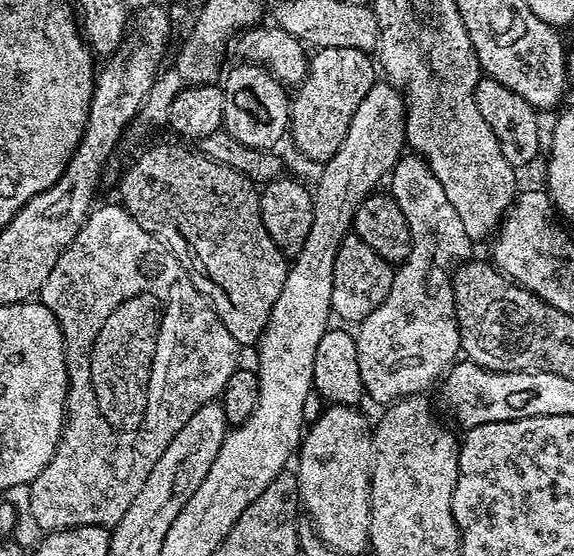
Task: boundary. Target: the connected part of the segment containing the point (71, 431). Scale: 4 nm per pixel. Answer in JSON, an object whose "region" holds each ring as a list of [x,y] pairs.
{"region":[[[96,205],[83,226],[77,232],[77,236],[61,252],[57,264],[53,264],[53,272],[49,272],[49,280],[45,280],[43,287],[39,289],[38,301],[43,303],[49,312],[57,320],[57,324],[63,333],[63,347],[65,348],[65,360],[67,361],[67,417],[63,419],[63,431],[61,440],[57,444],[57,452],[53,452],[53,460],[45,464],[45,472],[37,476],[30,484],[29,508],[31,509],[31,522],[40,526],[40,531],[50,532],[52,530],[72,530],[78,526],[106,526],[114,528],[129,512],[129,504],[141,492],[141,484],[149,480],[149,472],[153,472],[153,464],[161,460],[161,452],[169,448],[173,436],[185,428],[189,416],[197,412],[206,402],[218,399],[223,393],[225,384],[229,384],[229,376],[237,369],[235,353],[237,347],[233,336],[229,336],[229,328],[221,324],[221,320],[213,312],[213,308],[202,294],[197,292],[197,288],[191,283],[191,277],[185,272],[185,268],[171,254],[167,247],[160,242],[129,212],[124,210],[122,205],[99,206]]]}

